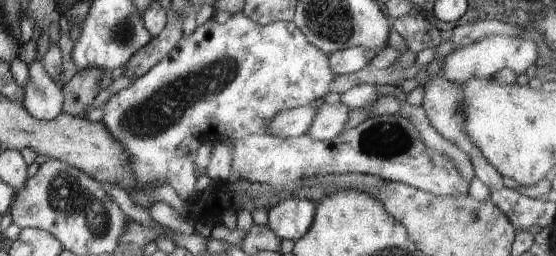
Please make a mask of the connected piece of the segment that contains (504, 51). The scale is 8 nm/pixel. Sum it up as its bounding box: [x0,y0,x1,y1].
[443,36,538,84]

